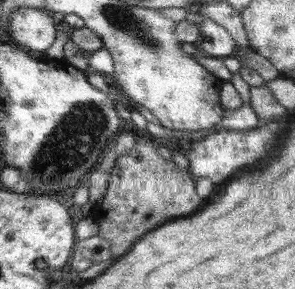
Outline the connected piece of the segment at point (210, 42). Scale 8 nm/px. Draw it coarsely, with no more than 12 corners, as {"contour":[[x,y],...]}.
{"contour":[[211,18],[198,25],[199,48],[228,57],[236,40]]}

